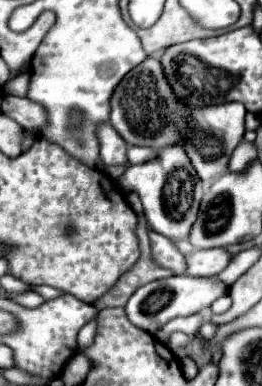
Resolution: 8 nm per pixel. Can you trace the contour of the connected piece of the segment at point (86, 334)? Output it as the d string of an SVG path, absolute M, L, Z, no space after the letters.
M93 320L89 326L85 326L81 332L79 332L79 348L87 348L93 344L93 338L95 338L95 332L97 332L97 322Z

